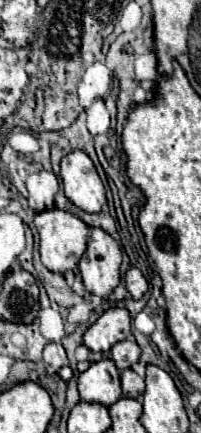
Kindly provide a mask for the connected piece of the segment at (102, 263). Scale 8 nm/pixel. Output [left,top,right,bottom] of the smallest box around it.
[78,228,122,298]

